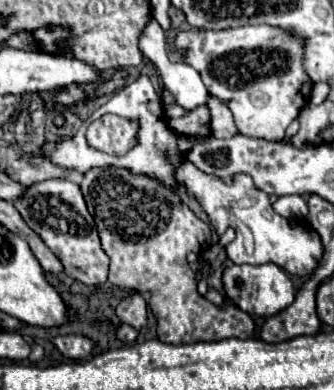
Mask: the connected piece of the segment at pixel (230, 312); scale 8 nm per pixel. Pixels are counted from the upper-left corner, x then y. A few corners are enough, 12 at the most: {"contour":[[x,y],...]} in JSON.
{"contour":[[93,168],[83,196],[109,282],[151,292],[167,344],[253,338],[197,292],[211,228],[177,192]]}

